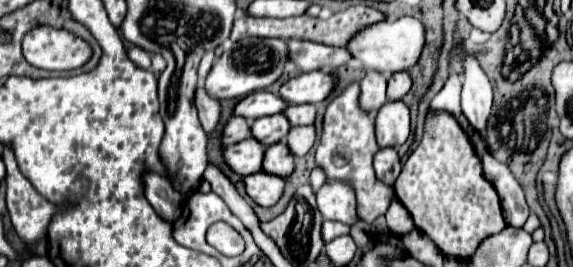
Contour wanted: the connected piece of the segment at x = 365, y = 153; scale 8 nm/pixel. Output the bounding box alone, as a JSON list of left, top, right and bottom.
[315,84,393,224]

